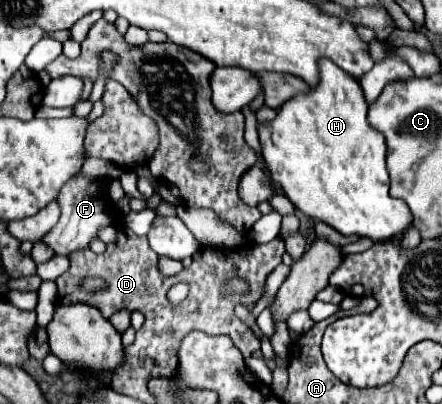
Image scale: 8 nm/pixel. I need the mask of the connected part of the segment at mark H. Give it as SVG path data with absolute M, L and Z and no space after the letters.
M322 58L318 62L320 82L308 92L302 92L284 102L274 120L258 122L258 138L262 158L270 170L270 178L282 186L284 196L306 216L326 222L340 234L368 236L372 240L390 240L402 236L410 226L410 208L388 194L388 170L386 170L386 140L368 124L368 102L364 90L356 78L348 76L332 60Z

